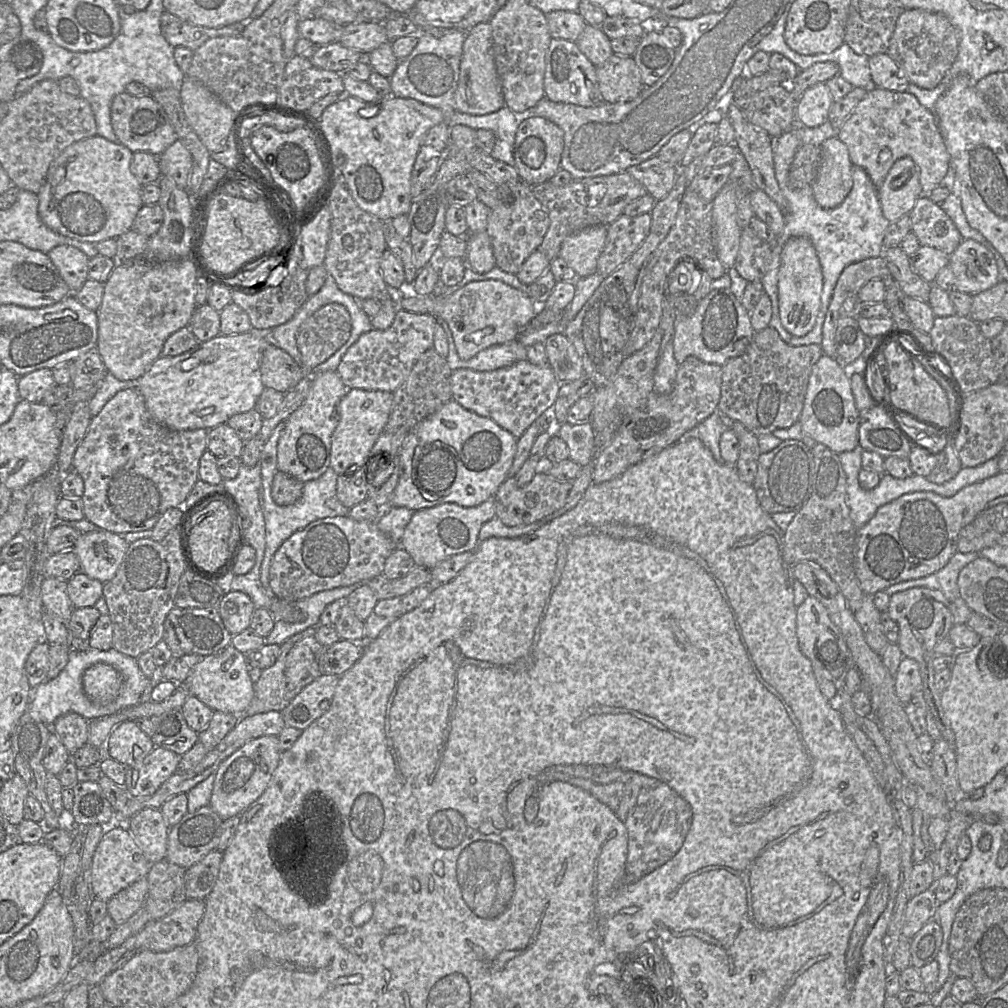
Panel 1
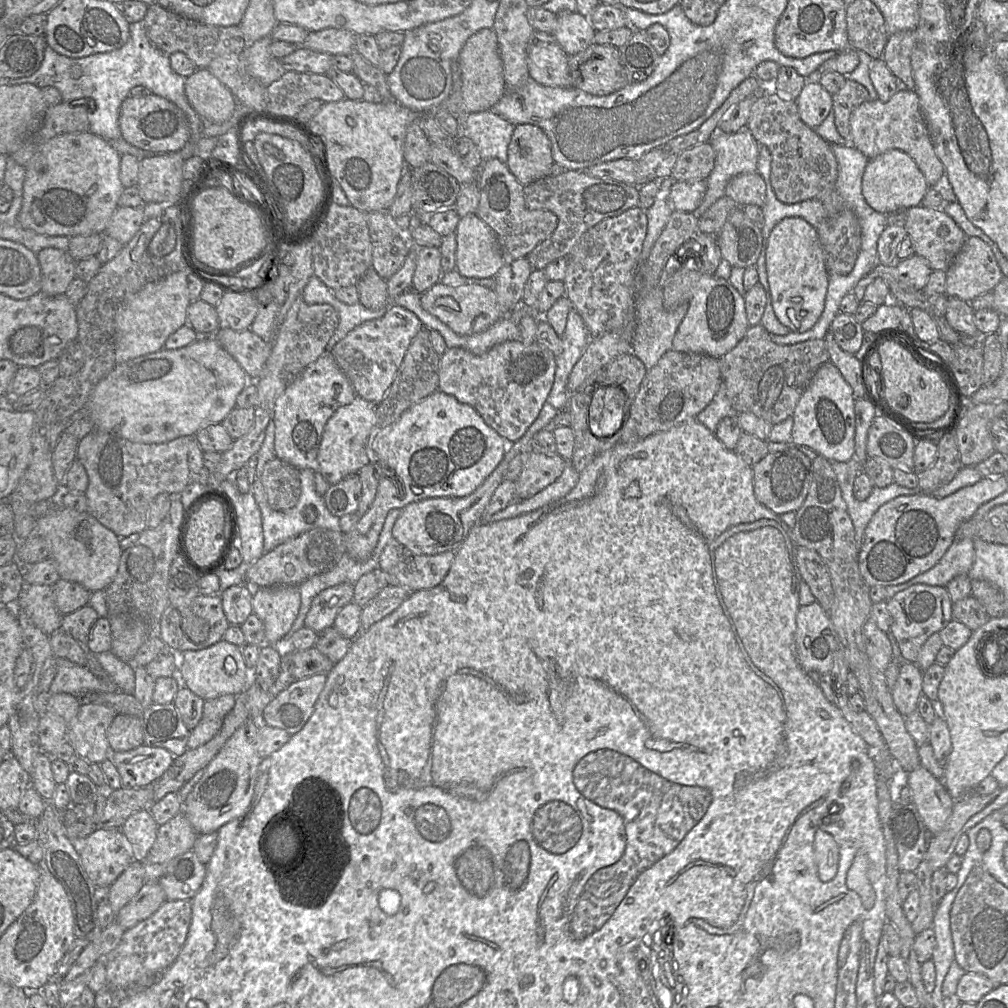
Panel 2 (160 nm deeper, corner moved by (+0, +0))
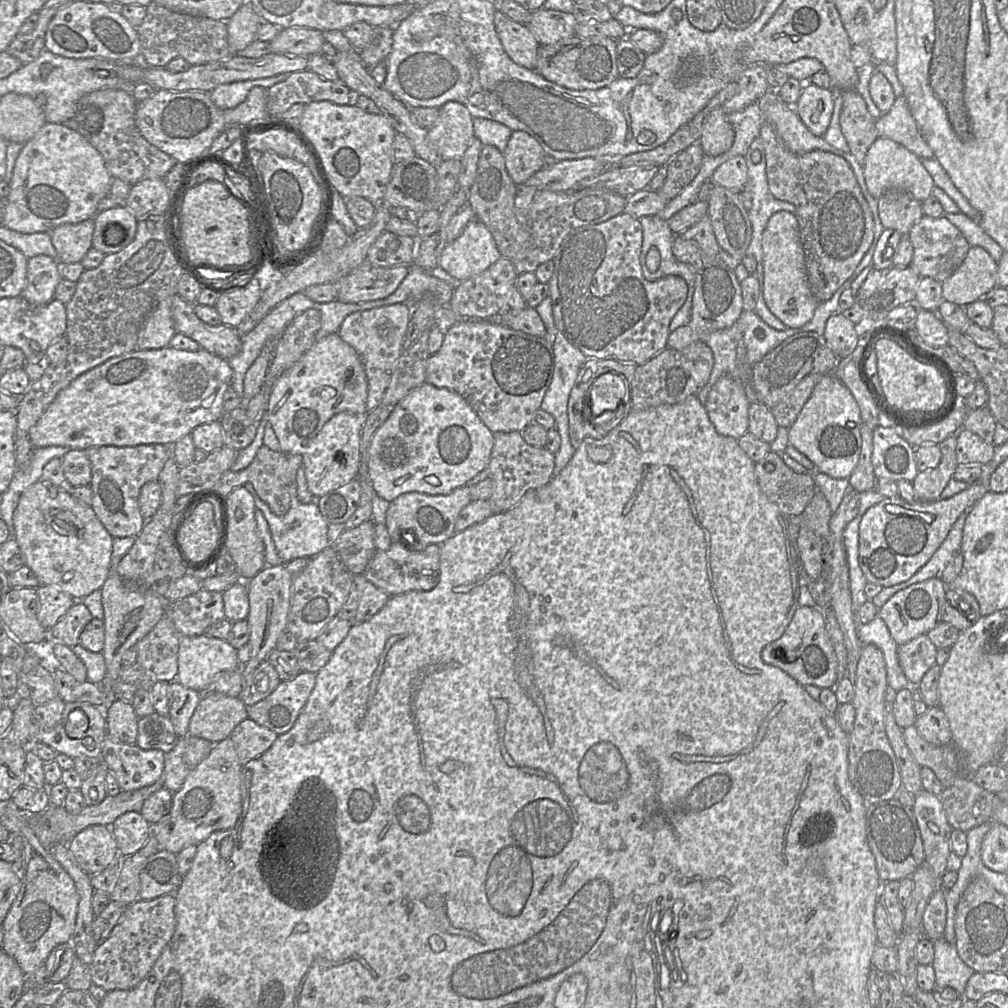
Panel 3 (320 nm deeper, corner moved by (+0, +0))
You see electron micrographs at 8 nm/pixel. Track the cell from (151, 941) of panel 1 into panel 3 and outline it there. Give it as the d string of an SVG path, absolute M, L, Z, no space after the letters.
M173 893L149 900L137 899L129 904L110 935L97 946L91 963L87 965L92 983L108 992L129 990L144 979L174 934L175 905Z

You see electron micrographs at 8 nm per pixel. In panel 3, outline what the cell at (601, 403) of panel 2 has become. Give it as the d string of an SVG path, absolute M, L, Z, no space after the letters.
M617 373L600 375L592 384L589 406L593 417L615 410L625 395L625 383Z

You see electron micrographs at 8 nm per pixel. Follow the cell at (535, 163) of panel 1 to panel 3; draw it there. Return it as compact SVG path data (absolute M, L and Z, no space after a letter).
M513 131L504 151L506 170L518 186L542 169L546 153L525 131Z

